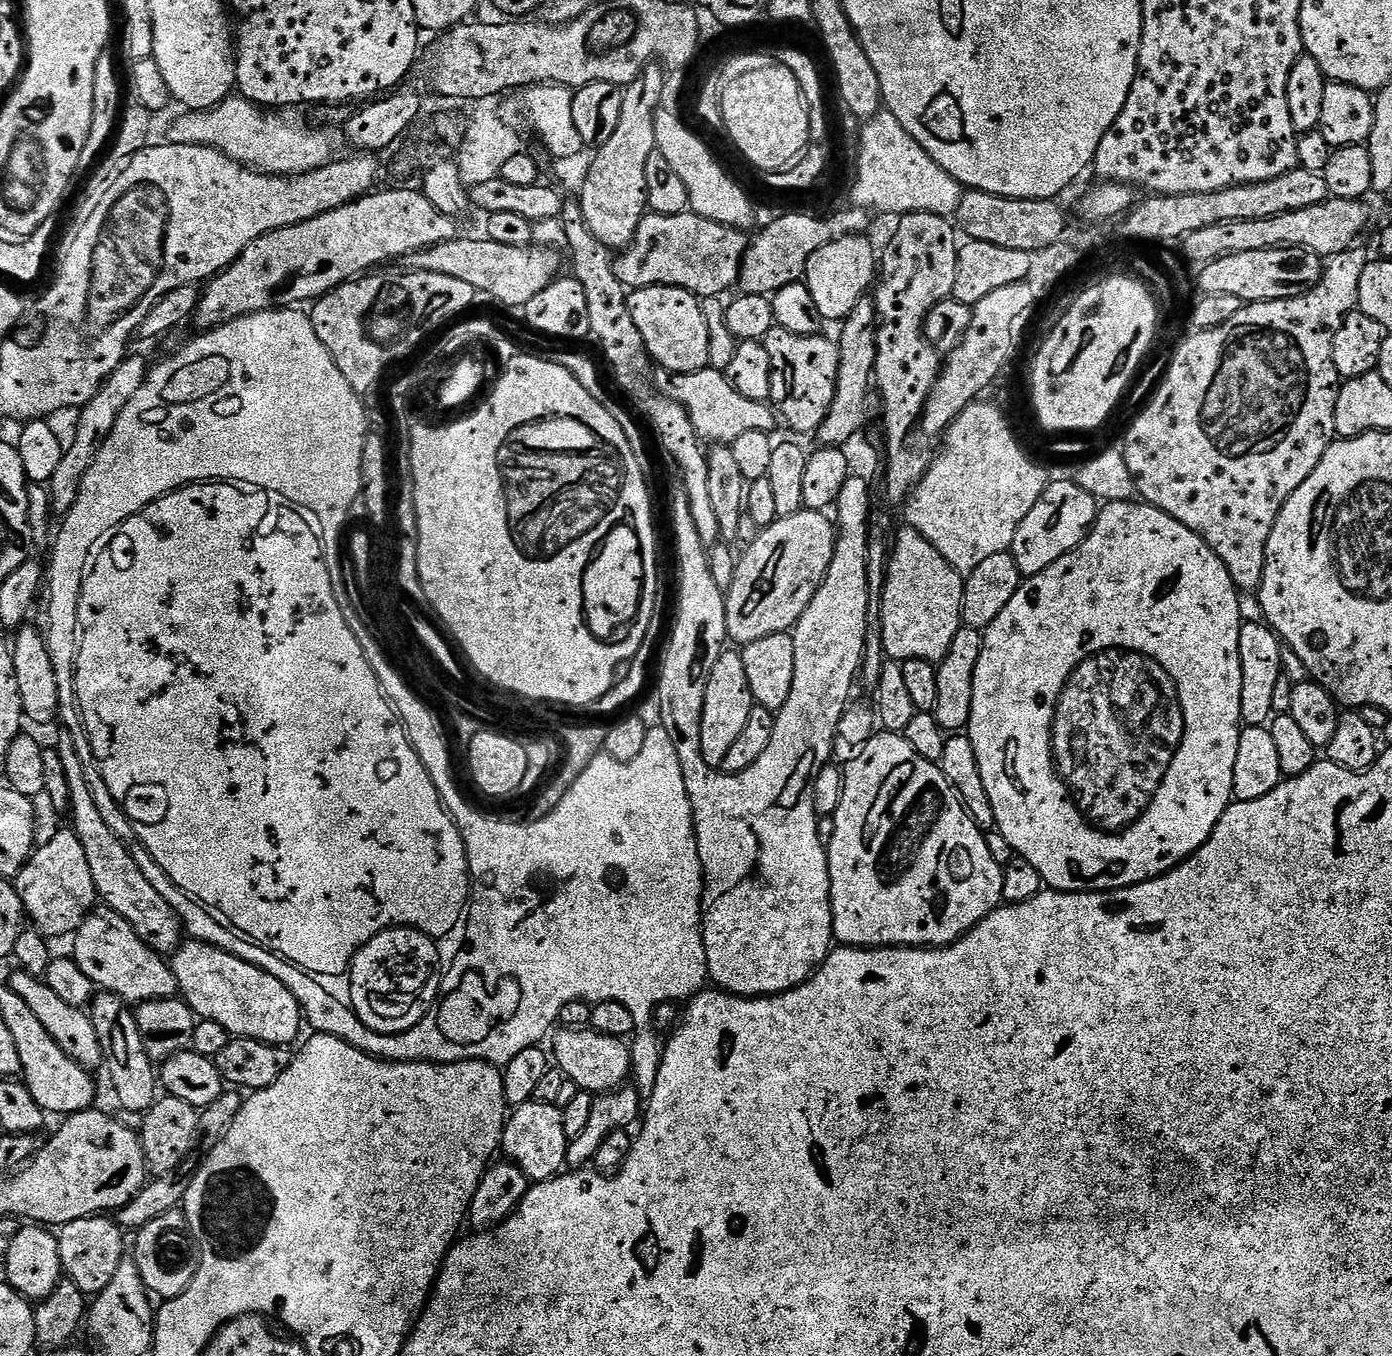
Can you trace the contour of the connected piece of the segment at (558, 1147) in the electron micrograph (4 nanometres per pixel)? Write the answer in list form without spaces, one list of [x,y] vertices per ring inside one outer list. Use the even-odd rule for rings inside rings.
[[[528,1101],[517,1105],[509,1115],[504,1125],[503,1142],[501,1149],[511,1163],[516,1164],[528,1176],[529,1181],[533,1183],[544,1183],[547,1180],[553,1180],[558,1176],[566,1166],[565,1154],[568,1152],[568,1142],[566,1138],[565,1122],[563,1109],[555,1104],[538,1103]]]

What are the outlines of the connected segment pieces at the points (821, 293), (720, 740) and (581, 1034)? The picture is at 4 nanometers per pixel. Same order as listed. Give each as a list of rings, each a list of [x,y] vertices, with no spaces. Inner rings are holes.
[[[864,234],[843,236],[810,254],[802,282],[810,290],[826,322],[845,320],[850,310],[854,310],[854,302],[858,302],[858,298],[862,298],[873,287],[878,276],[878,252],[872,249],[868,238]]]
[[[736,650],[721,652],[718,662],[714,662],[714,670],[710,670],[710,678],[706,682],[704,691],[704,705],[702,706],[702,758],[711,768],[719,769],[726,762],[726,754],[734,742],[742,735],[742,729],[750,719],[753,706],[750,694],[750,682],[746,682],[746,666],[742,666],[740,652]]]
[[[591,1027],[564,1028],[557,1031],[555,1036],[556,1041],[550,1047],[555,1067],[562,1069],[565,1077],[573,1080],[581,1090],[593,1094],[615,1092],[616,1089],[625,1087],[627,1080],[624,1079],[632,1076],[634,1052],[629,1045],[627,1048],[624,1040],[594,1032]]]

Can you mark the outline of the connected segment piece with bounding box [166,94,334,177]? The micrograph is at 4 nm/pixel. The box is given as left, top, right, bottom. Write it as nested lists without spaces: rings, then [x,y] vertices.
[[[233,94],[215,108],[203,112],[185,111],[168,128],[167,143],[201,144],[217,148],[232,160],[257,172],[279,174],[283,177],[322,168],[333,159],[332,136],[320,128],[307,128],[300,120],[284,116],[280,110],[265,110],[239,94]]]

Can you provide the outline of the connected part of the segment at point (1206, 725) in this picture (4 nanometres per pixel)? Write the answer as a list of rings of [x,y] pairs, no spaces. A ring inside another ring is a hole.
[[[1131,499],[1113,504],[1105,503],[1097,511],[1096,521],[1092,529],[1088,531],[1088,537],[1077,548],[1070,550],[1070,554],[1062,554],[1062,558],[1058,558],[1058,562],[1054,562],[1054,566],[1046,566],[1046,570],[1042,570],[1042,574],[1027,577],[1014,594],[1014,598],[1010,598],[1010,602],[1006,602],[1002,614],[998,614],[998,618],[994,618],[994,622],[990,622],[990,626],[983,629],[982,658],[978,658],[978,666],[974,666],[974,702],[970,706],[966,735],[974,746],[974,754],[978,754],[978,770],[982,770],[982,782],[986,785],[986,794],[990,794],[990,806],[994,806],[995,831],[1000,832],[1002,838],[1006,838],[1006,842],[1010,842],[1013,853],[1019,859],[1030,862],[1030,866],[1034,866],[1034,870],[1038,870],[1038,874],[1042,874],[1044,883],[1049,889],[1058,892],[1113,892],[1119,888],[1129,888],[1135,884],[1158,878],[1172,868],[1177,868],[1183,860],[1189,860],[1207,842],[1210,834],[1214,834],[1214,826],[1218,826],[1222,814],[1234,800],[1232,795],[1234,758],[1238,758],[1238,738],[1242,727],[1240,718],[1242,662],[1238,654],[1238,638],[1242,623],[1238,610],[1240,597],[1241,593],[1230,578],[1230,570],[1226,570],[1222,558],[1218,558],[1218,554],[1214,554],[1214,550],[1210,550],[1210,546],[1206,546],[1206,542],[1201,536],[1194,534],[1194,530],[1182,526],[1182,522],[1170,518],[1170,514],[1158,510],[1154,505]]]

